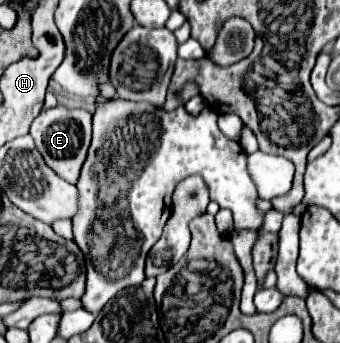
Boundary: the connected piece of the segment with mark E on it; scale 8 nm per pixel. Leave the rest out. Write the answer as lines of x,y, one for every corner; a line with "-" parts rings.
55,105
53,109
43,109
33,119
29,135
33,137
35,147
45,159
45,163
65,181
77,183
81,163
87,157
87,149
91,143
91,113
87,109
69,109
63,105

